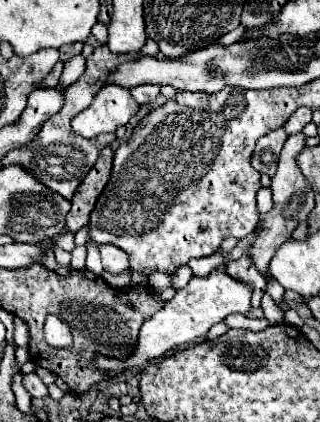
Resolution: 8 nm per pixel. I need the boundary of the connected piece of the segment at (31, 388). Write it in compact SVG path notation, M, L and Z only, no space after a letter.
M36 373L24 375L24 387L28 389L28 393L32 397L48 397L48 389L46 389L46 385L42 383L42 379Z

